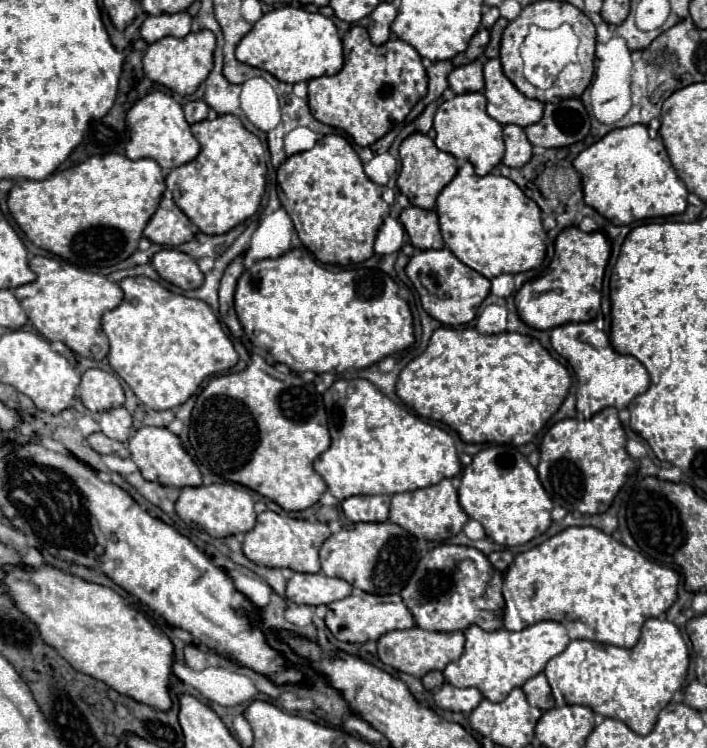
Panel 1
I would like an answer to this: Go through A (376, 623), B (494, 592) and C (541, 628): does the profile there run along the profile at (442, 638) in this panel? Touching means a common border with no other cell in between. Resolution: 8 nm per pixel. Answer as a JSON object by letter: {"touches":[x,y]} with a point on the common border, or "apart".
{"A":{"touches":[395,629]},"B":{"touches":[437,631]},"C":{"touches":[460,655]}}

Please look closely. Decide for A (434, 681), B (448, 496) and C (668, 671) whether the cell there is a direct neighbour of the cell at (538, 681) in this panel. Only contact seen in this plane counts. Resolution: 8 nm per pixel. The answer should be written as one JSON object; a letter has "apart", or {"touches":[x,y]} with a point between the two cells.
{"A":"apart","B":"apart","C":{"touches":[550,688]}}

